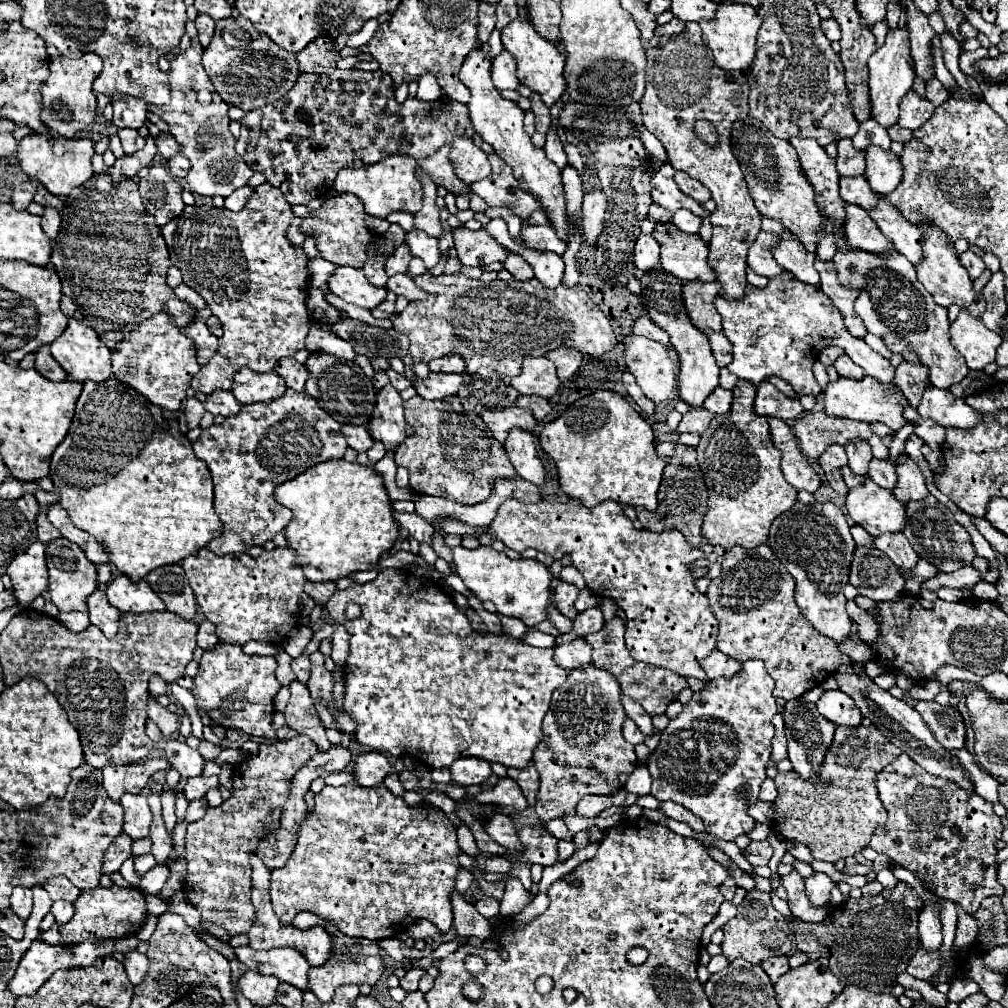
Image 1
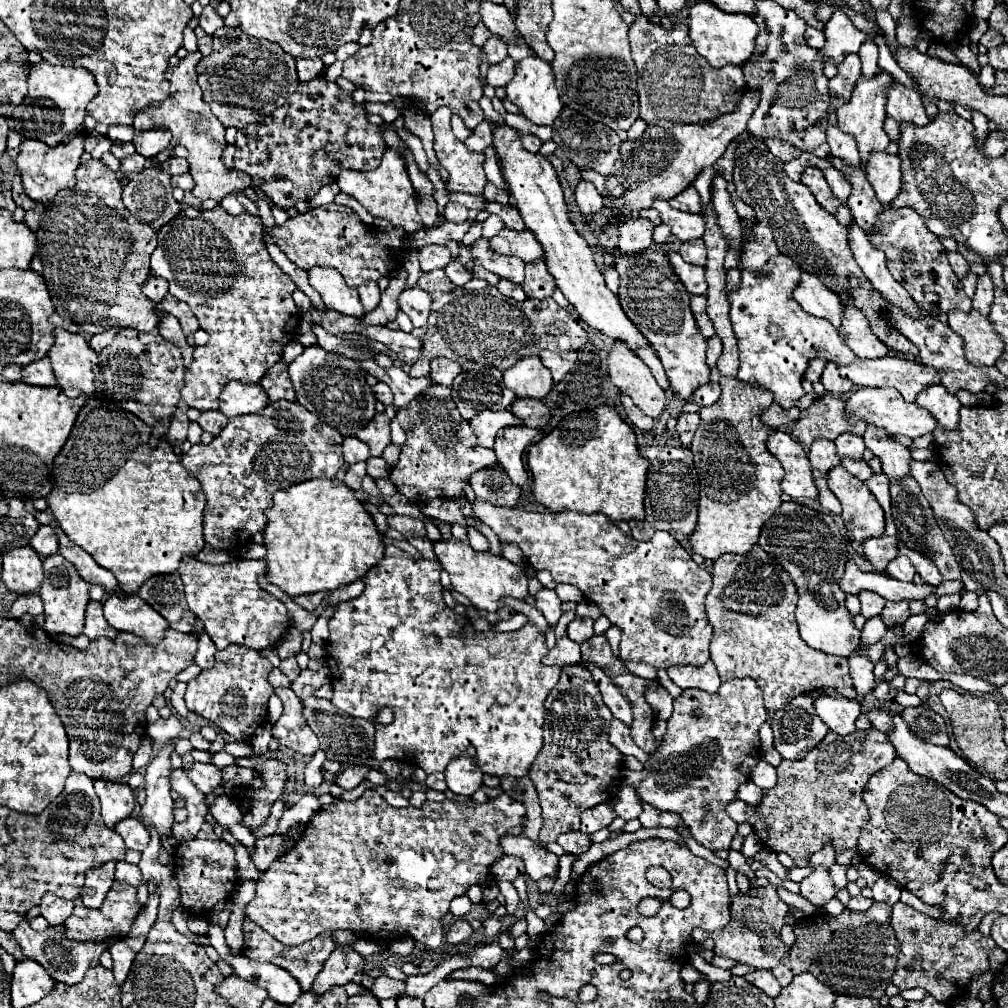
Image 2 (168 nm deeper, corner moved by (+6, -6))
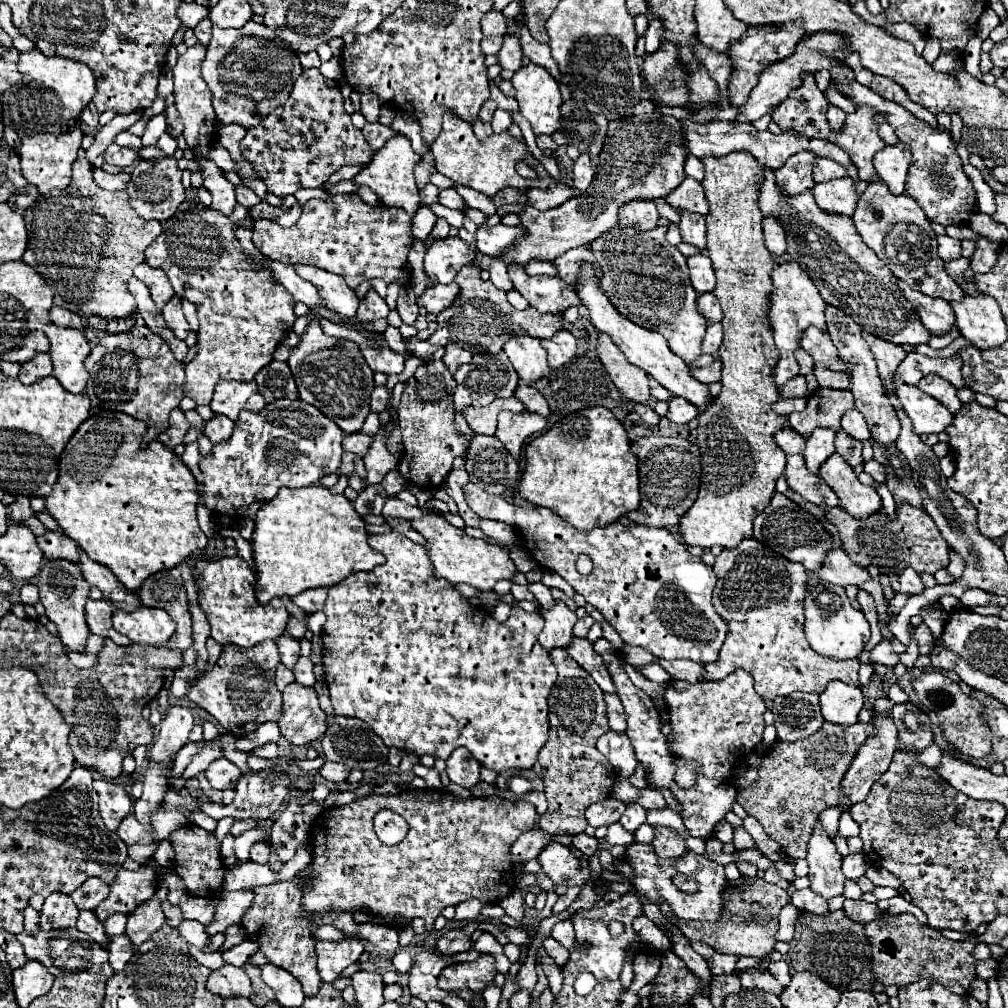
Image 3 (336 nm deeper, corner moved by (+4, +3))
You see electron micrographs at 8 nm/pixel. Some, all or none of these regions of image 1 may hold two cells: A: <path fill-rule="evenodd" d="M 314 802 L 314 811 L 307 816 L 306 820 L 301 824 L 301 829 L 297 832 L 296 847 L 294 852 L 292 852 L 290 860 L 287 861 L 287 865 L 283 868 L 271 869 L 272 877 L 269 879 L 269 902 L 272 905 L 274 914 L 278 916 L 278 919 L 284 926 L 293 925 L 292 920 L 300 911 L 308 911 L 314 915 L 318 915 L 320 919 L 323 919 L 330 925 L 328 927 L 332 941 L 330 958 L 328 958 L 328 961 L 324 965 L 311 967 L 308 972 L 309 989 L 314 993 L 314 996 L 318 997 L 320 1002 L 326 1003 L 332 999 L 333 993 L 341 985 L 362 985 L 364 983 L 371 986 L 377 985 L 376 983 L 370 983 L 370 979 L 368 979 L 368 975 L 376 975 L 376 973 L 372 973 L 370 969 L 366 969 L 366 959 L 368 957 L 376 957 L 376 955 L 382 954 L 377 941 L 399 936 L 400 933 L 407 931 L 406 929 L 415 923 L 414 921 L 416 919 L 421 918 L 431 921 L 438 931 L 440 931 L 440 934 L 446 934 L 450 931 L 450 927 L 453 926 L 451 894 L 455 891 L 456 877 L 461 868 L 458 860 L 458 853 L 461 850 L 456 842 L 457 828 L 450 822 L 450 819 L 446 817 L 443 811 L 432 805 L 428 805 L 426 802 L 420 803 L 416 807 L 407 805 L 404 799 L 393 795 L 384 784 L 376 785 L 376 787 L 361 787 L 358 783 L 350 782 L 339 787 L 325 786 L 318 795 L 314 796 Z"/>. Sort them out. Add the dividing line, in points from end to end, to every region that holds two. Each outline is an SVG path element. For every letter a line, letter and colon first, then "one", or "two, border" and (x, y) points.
A: two, border (330, 926), (336, 927), (348, 936), (365, 937), (376, 942)

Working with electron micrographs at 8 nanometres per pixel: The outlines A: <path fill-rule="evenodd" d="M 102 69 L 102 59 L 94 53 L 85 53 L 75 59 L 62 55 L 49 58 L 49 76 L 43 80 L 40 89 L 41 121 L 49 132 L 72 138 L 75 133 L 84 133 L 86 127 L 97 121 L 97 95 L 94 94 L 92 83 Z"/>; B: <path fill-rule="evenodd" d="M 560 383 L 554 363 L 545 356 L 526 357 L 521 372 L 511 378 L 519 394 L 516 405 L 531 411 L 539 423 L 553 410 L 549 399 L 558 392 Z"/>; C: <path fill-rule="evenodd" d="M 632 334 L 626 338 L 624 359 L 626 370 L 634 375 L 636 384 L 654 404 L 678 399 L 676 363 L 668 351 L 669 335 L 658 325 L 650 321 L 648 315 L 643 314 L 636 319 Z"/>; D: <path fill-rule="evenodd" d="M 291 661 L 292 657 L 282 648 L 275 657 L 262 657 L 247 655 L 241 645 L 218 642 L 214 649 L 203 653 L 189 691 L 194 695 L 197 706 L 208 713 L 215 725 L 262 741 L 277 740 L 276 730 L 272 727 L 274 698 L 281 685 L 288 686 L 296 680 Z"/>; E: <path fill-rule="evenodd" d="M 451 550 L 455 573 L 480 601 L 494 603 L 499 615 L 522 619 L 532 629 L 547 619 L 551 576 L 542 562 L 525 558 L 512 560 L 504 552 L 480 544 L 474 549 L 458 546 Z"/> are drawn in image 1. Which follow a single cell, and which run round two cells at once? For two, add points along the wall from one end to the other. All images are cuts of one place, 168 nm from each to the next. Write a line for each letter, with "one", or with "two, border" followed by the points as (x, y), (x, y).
A: one
B: two, border (519, 395), (533, 394), (548, 400)
C: two, border (632, 333), (645, 335), (657, 340), (667, 349)
D: two, border (275, 657), (275, 678), (281, 684)
E: one

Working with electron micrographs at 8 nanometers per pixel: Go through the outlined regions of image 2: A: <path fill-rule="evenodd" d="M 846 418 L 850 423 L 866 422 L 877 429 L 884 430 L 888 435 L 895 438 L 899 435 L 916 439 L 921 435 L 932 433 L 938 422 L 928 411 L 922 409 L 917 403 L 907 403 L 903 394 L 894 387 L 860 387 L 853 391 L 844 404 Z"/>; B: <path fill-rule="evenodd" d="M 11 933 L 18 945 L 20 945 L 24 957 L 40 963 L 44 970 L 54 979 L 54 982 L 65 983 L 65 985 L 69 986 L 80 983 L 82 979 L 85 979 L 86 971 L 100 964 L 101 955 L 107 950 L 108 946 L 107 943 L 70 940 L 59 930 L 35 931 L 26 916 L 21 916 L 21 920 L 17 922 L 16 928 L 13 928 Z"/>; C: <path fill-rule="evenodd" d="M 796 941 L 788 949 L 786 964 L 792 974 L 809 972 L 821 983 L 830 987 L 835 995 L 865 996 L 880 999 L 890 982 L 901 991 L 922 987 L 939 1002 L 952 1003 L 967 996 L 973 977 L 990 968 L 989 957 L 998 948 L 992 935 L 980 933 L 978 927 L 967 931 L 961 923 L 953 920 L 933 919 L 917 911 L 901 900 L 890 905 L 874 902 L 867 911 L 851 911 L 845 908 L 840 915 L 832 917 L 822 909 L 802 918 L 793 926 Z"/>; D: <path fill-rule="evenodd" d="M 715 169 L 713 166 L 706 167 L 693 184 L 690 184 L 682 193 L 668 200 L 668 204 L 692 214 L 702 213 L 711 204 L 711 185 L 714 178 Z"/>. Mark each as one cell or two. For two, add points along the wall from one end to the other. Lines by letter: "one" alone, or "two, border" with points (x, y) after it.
A: one
B: one
C: two, border (893, 906), (890, 923), (895, 938), (899, 943), (899, 952), (891, 981)
D: two, border (693, 184), (699, 194), (700, 204), (704, 208)

